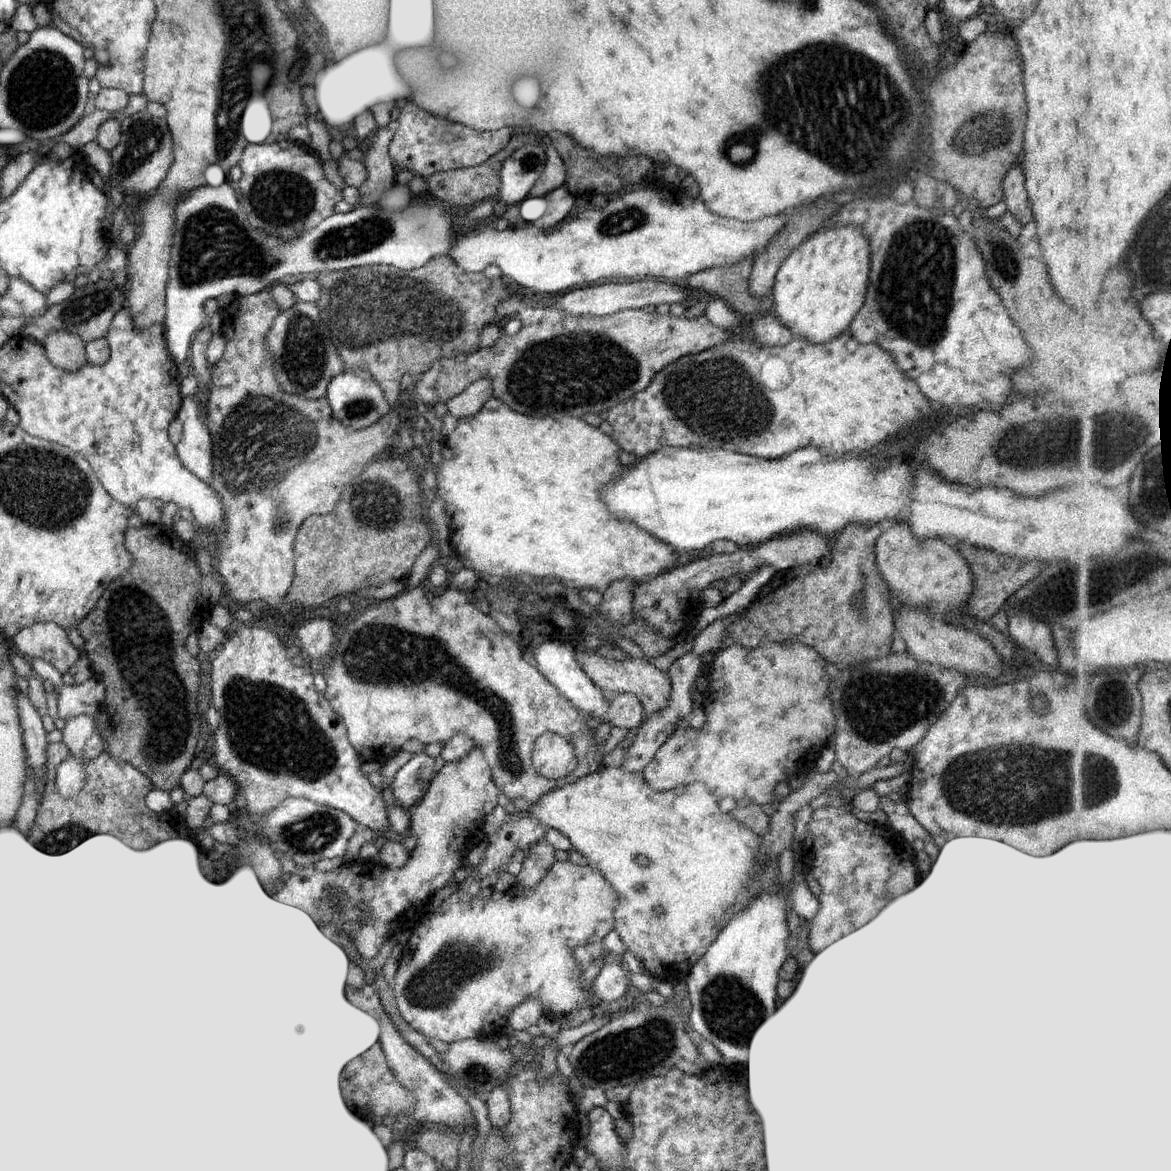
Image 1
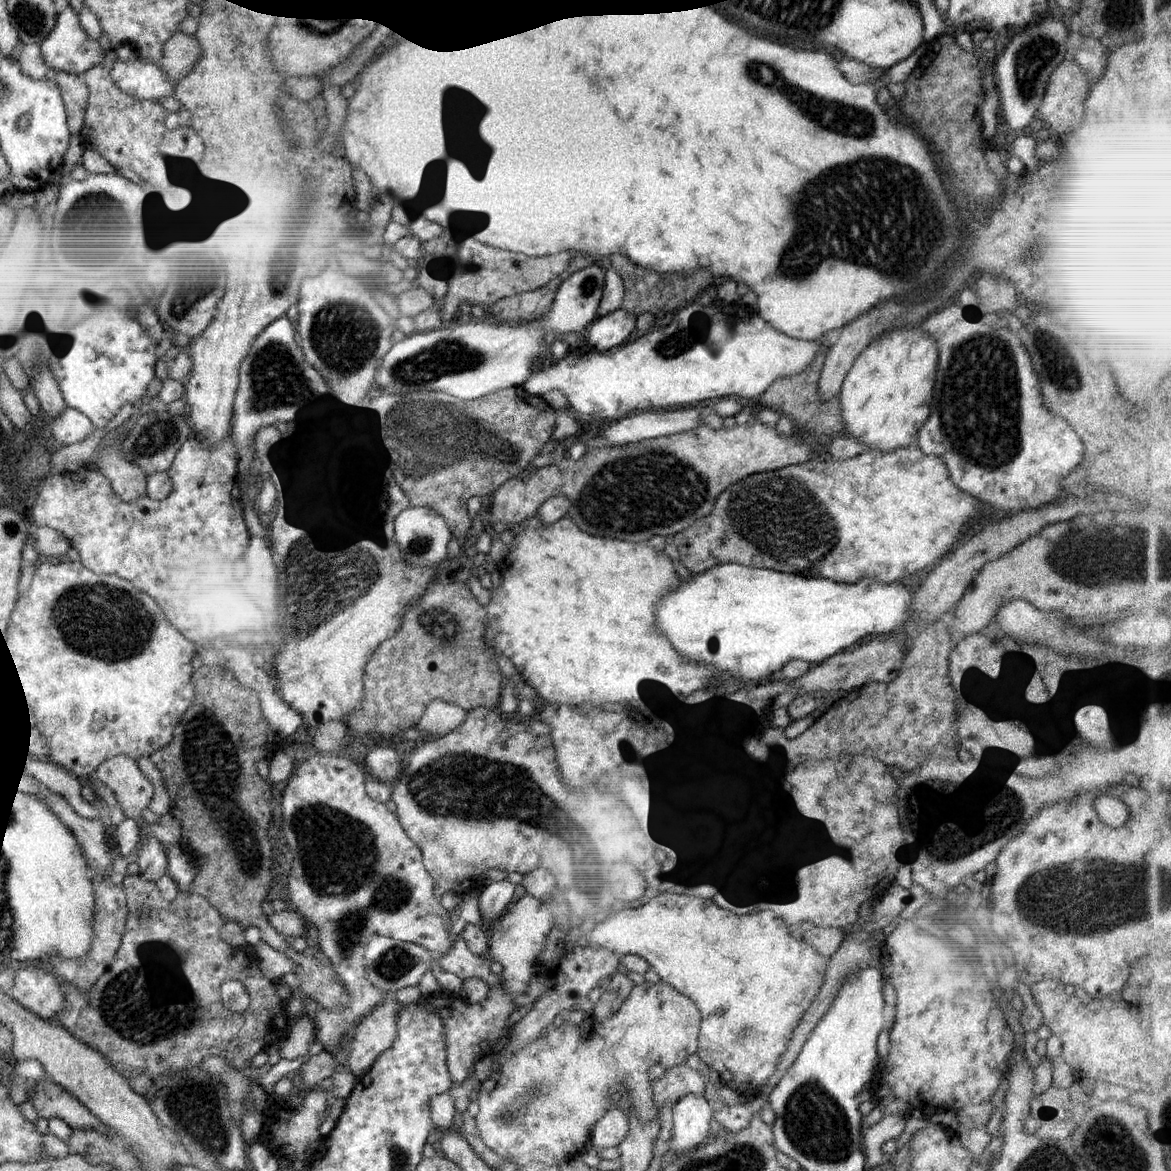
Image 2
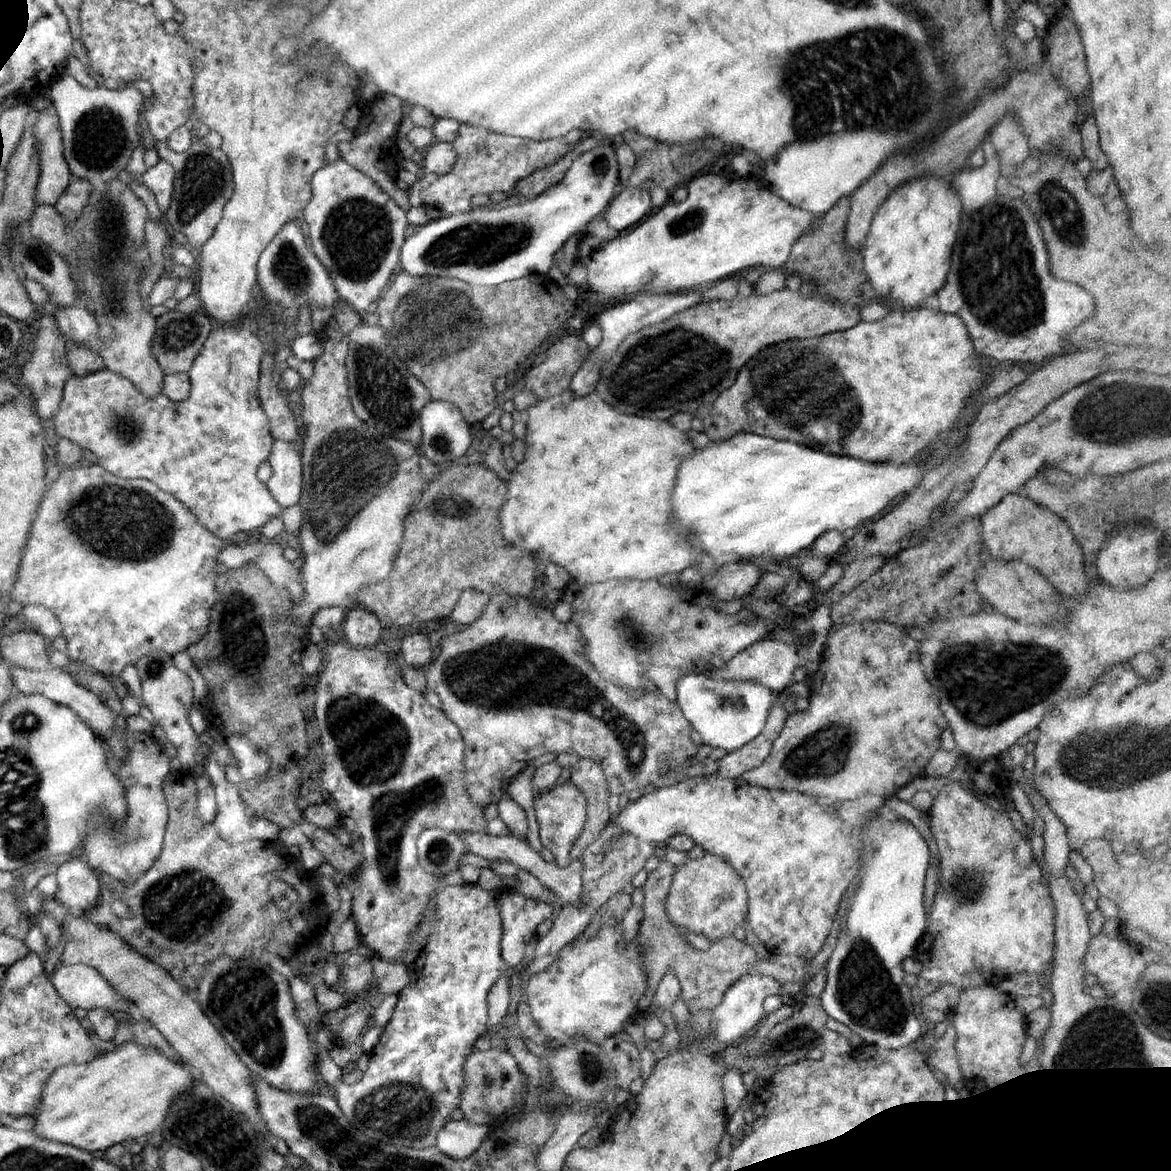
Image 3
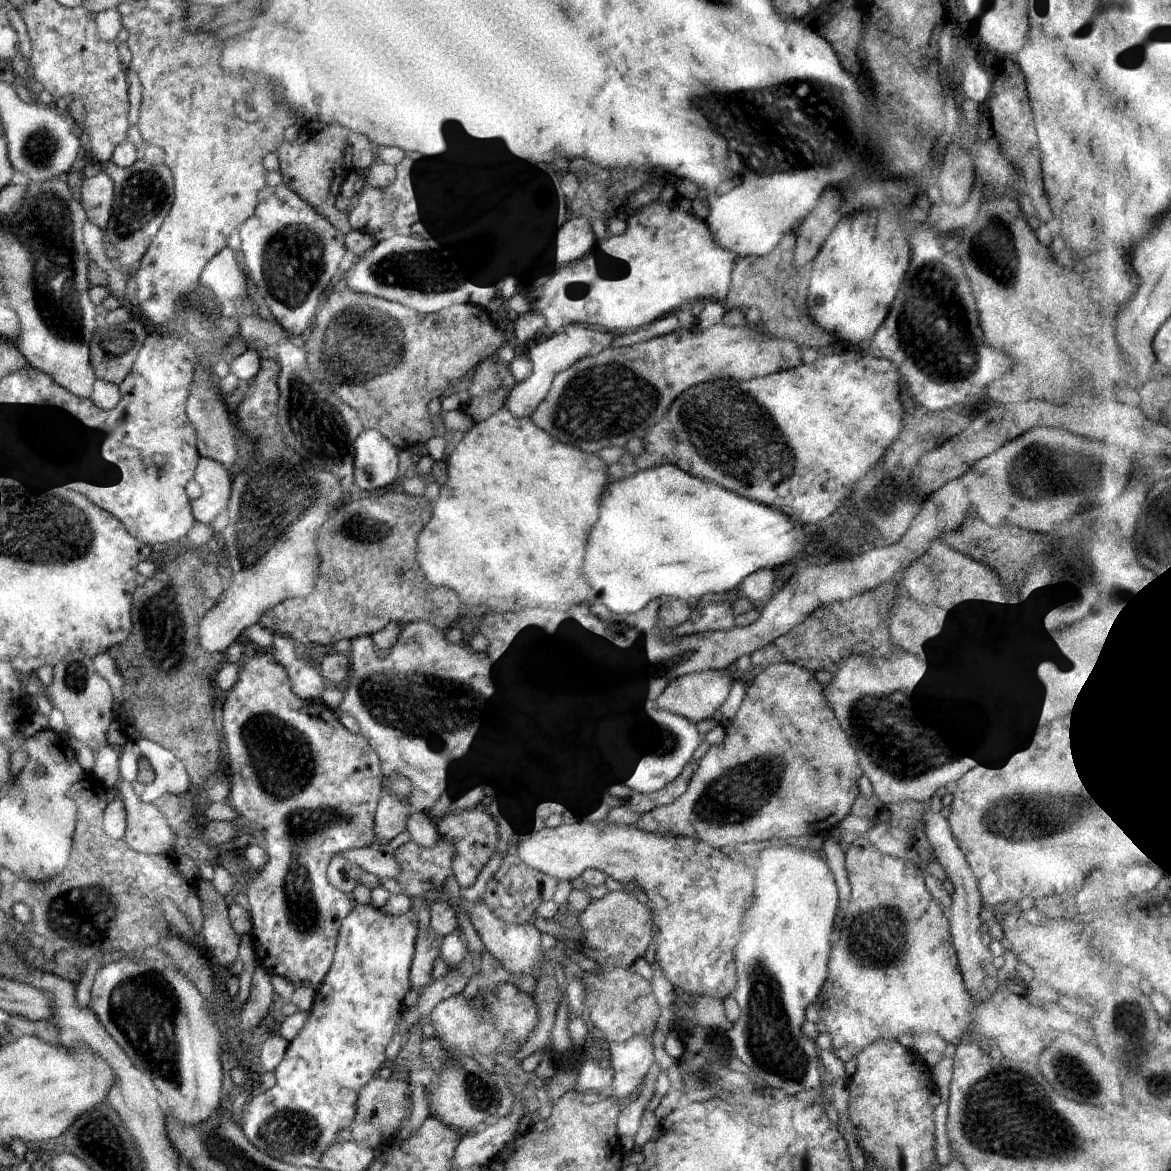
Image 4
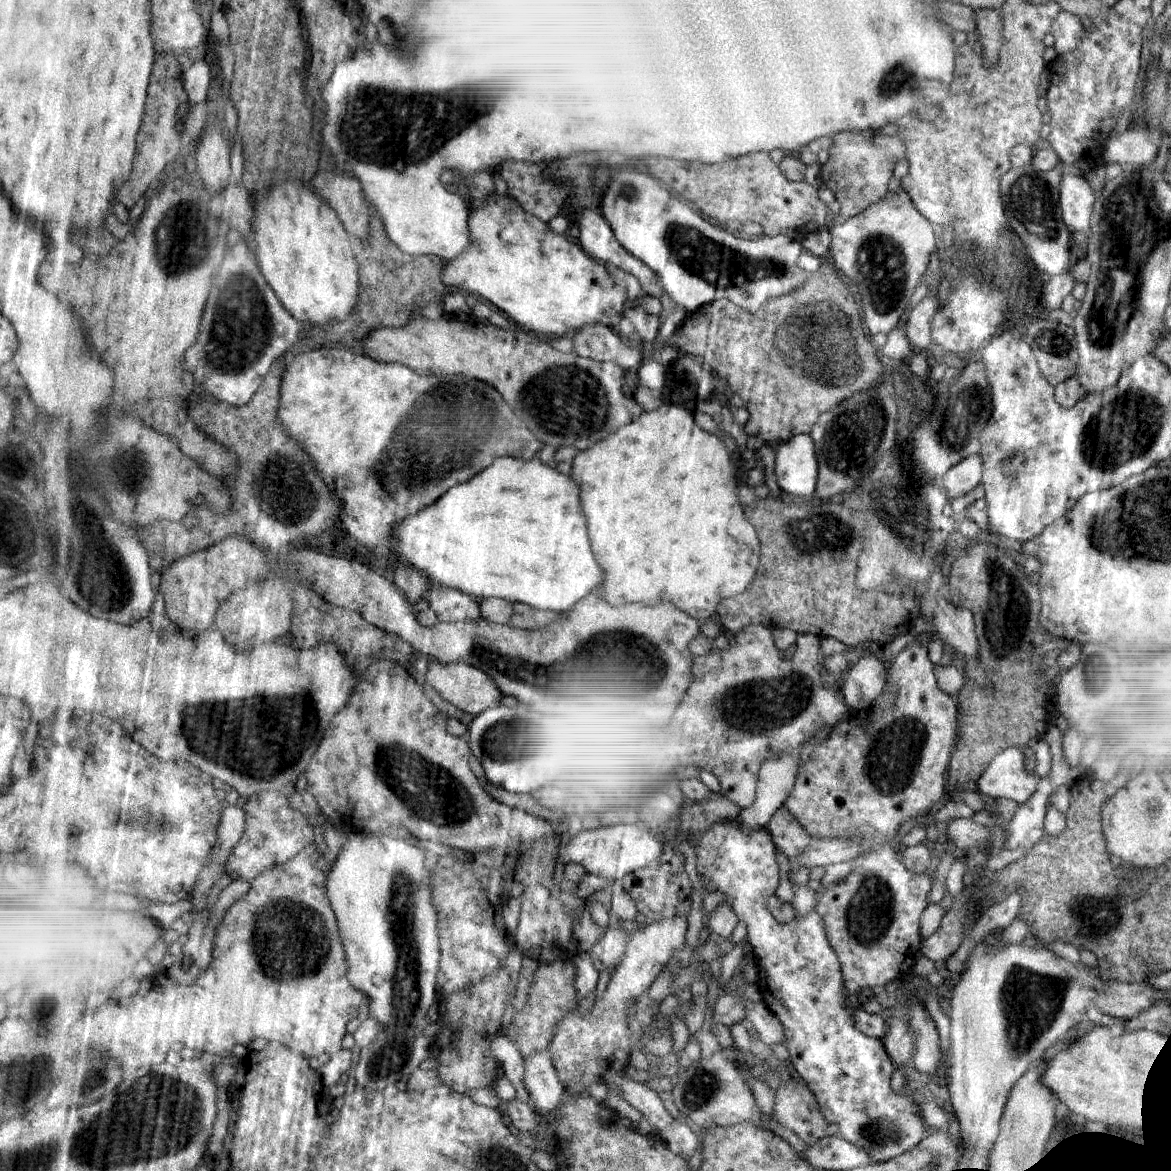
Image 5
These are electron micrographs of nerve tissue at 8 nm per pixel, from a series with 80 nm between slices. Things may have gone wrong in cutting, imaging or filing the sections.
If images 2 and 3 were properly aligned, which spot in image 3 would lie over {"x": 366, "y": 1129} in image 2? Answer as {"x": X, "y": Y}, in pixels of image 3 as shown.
{"x": 418, "y": 1020}

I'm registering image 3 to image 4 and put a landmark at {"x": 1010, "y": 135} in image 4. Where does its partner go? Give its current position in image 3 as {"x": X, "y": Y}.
{"x": 1062, "y": 78}

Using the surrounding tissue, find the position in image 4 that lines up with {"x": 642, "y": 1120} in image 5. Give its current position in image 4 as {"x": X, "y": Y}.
{"x": 528, "y": 1120}

